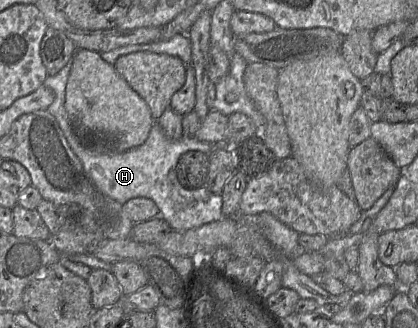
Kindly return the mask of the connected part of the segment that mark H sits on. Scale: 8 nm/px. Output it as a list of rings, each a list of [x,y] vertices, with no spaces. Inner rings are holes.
[[[72,59],[57,74],[46,77],[44,85],[54,93],[54,100],[47,110],[57,120],[67,143],[100,192],[121,204],[137,197],[152,199],[160,210],[160,216],[174,231],[198,228],[223,218],[222,195],[213,194],[206,186],[193,190],[186,189],[180,184],[176,172],[176,166],[182,154],[195,150],[209,155],[215,147],[213,144],[199,141],[191,136],[182,136],[176,140],[169,139],[156,123],[143,144],[126,151],[116,151],[116,148],[110,149],[85,143],[71,124],[64,108],[66,84],[71,68]]]

